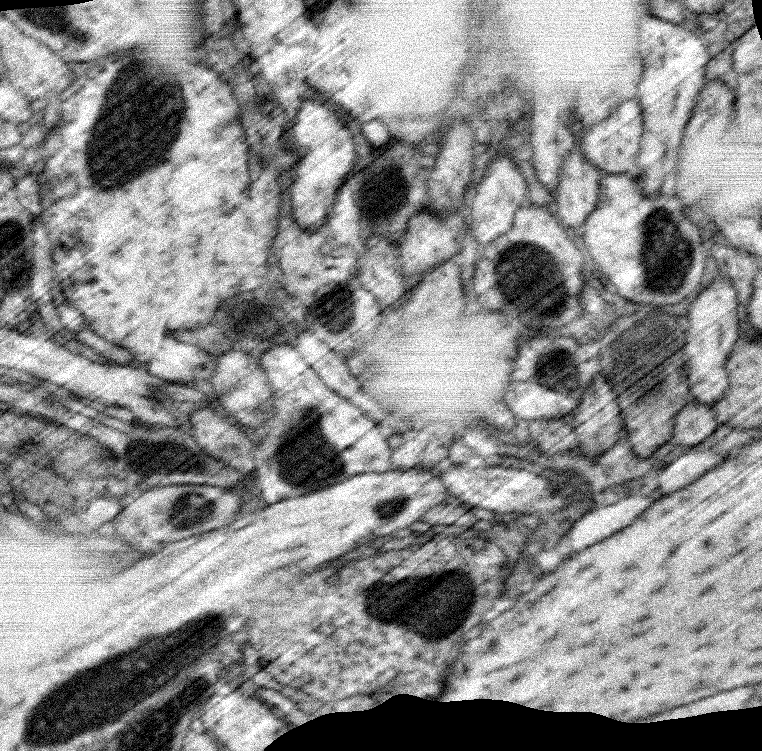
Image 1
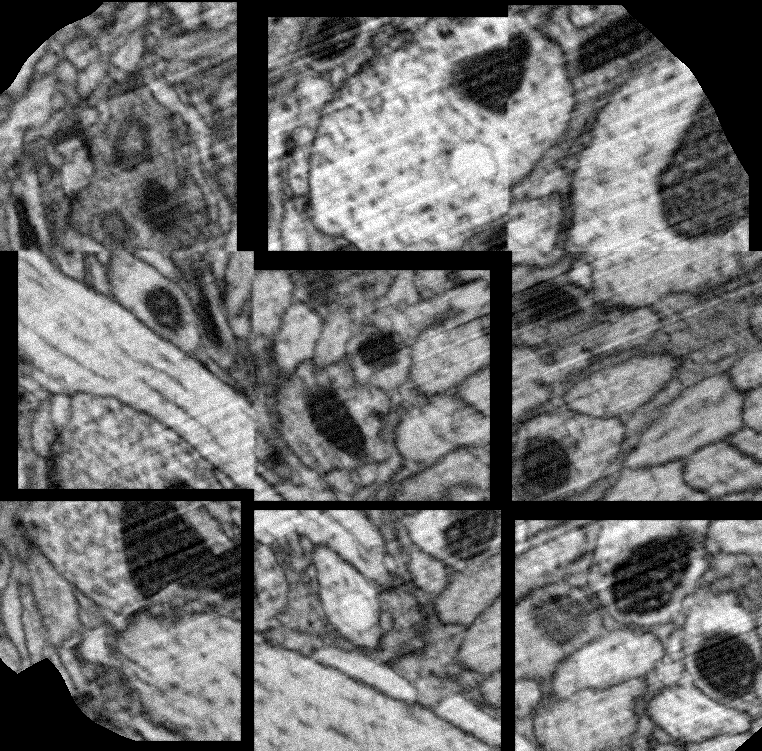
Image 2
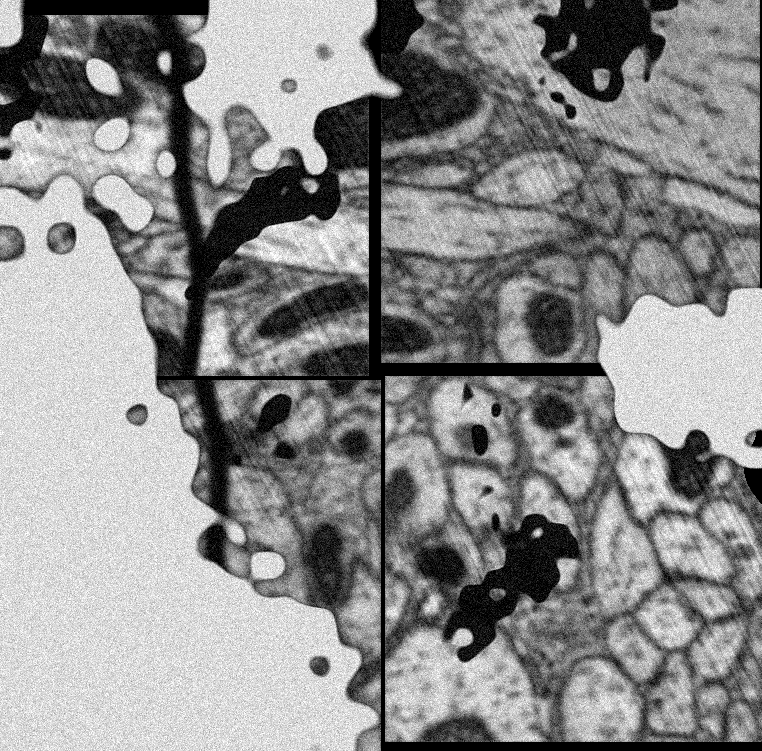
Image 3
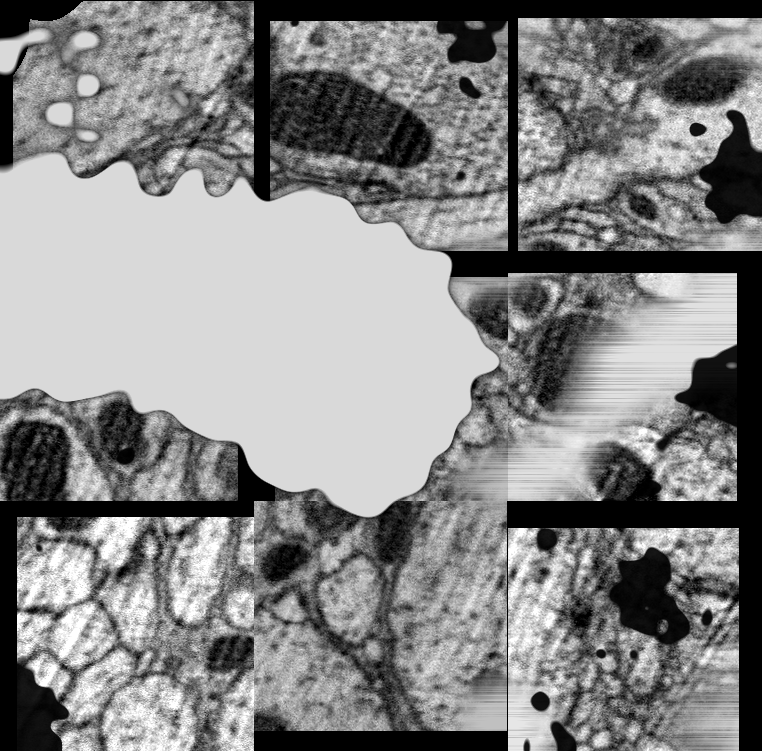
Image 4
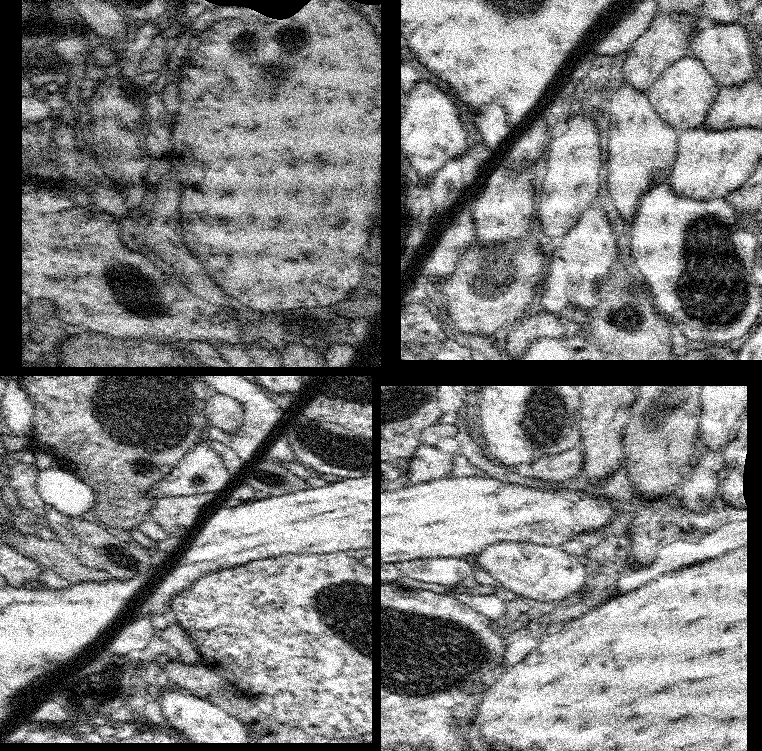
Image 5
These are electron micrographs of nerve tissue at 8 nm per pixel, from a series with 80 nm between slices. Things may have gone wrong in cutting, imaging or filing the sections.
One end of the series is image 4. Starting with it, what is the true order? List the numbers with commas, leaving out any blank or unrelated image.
4, 5, 3, 2, 1

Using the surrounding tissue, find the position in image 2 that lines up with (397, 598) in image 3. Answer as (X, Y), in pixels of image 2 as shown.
(564, 257)

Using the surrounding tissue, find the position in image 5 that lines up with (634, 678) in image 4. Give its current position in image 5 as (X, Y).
(132, 97)

